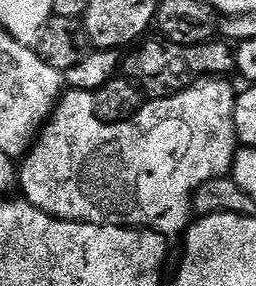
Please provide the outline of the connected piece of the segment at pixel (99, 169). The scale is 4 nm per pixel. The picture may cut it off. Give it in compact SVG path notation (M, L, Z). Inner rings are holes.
M201 79L196 83L184 88L179 93L173 93L169 97L158 97L142 104L140 112L130 119L121 121L117 125L107 125L100 121L96 115L91 115L91 95L87 91L69 89L57 102L52 117L45 123L41 136L33 143L31 152L20 162L19 165L19 189L24 200L29 201L50 217L56 217L58 221L83 221L87 225L120 225L122 227L140 227L145 231L156 231L162 235L169 233L184 234L191 224L191 218L195 213L195 194L198 189L204 188L209 181L220 181L230 176L233 168L234 157L239 150L237 128L233 112L237 106L238 94L225 79ZM156 193L165 193L165 213L153 213L153 196Z

